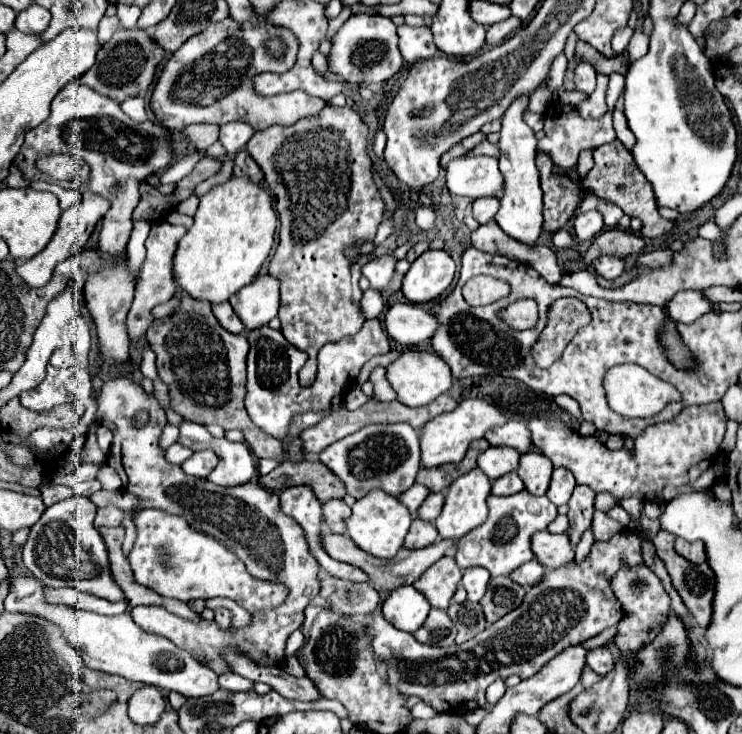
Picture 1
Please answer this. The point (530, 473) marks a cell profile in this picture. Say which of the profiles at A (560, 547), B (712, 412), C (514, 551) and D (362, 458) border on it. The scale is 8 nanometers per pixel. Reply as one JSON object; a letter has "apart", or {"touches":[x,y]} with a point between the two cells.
{"A":"apart","B":{"touches":[549,459]},"C":{"touches":[533,494]},"D":"apart"}

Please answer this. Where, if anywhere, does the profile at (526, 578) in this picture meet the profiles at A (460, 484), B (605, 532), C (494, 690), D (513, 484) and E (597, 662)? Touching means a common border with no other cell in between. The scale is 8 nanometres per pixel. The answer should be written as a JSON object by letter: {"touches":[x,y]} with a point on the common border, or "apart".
{"A":"apart","B":"apart","C":"apart","D":"apart","E":"apart"}

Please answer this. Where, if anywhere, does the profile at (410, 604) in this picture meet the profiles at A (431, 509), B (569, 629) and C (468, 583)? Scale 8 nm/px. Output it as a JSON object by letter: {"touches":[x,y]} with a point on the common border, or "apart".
{"A":"apart","B":{"touches":[393,625]},"C":"apart"}

